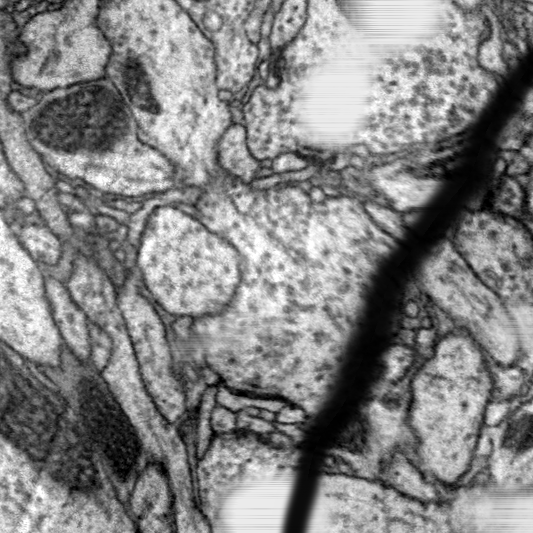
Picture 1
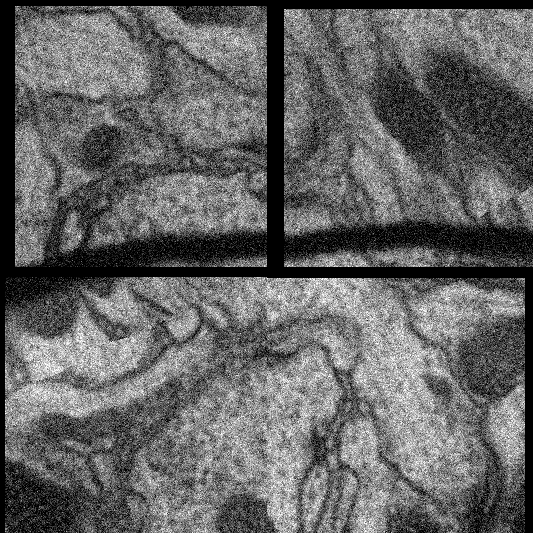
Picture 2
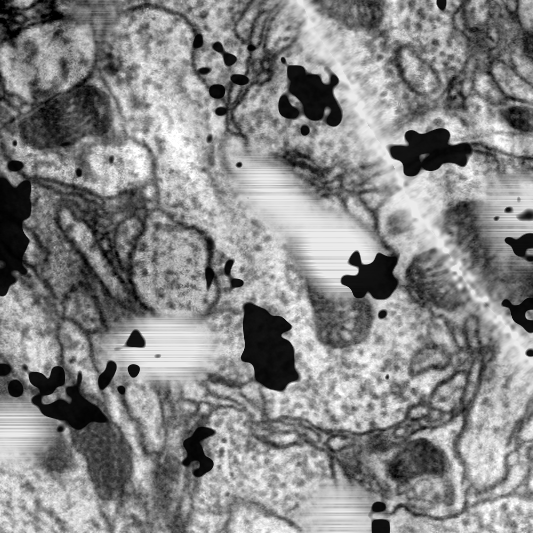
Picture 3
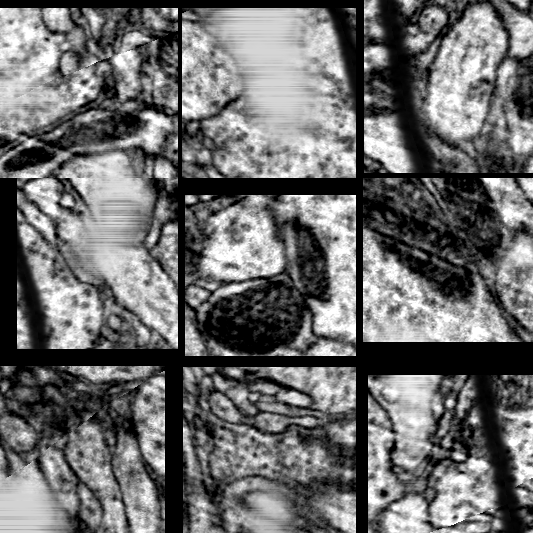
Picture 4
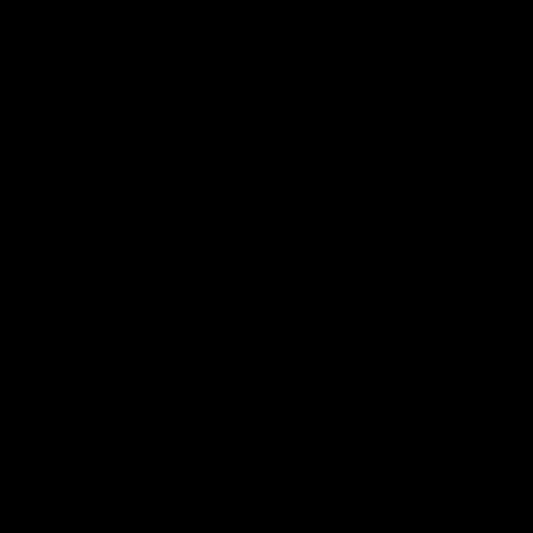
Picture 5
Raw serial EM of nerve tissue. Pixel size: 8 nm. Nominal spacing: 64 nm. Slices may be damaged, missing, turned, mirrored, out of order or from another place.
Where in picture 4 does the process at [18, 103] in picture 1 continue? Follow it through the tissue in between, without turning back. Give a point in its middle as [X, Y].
[196, 296]

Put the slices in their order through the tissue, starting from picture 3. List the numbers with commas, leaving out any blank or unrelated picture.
3, 2, 1, 4

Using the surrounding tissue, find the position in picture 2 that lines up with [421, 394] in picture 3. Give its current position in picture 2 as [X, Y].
[99, 225]

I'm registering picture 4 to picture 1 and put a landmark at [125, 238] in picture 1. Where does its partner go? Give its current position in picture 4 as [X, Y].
[120, 407]

